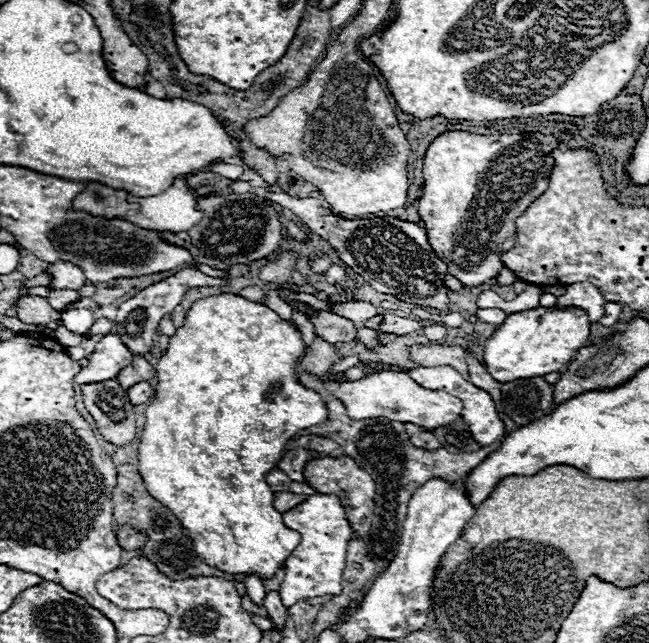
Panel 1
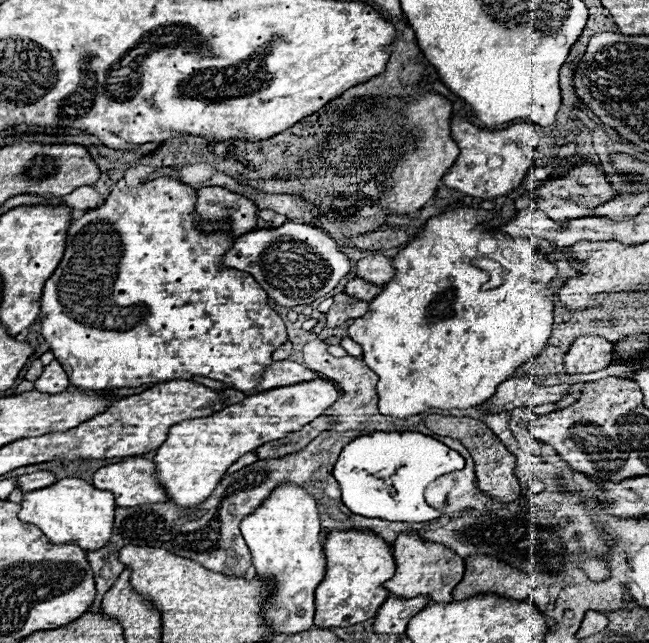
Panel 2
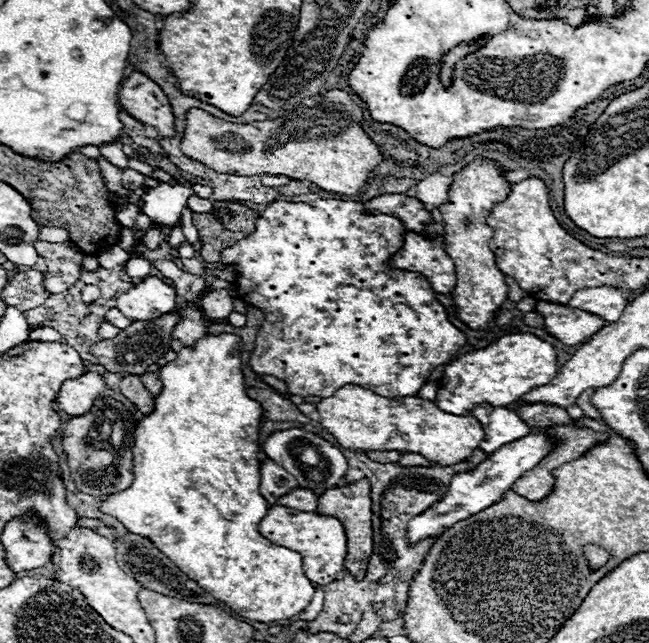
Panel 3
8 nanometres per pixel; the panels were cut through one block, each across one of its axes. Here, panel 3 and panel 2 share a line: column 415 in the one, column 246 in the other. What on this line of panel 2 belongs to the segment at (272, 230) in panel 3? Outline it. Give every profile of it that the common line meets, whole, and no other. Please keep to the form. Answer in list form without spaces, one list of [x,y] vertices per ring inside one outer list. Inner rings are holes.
[[[164,176],[150,182],[144,182],[140,186],[128,186],[124,180],[120,180],[108,198],[92,210],[86,210],[82,218],[70,222],[68,238],[66,238],[66,252],[54,270],[54,274],[44,284],[44,292],[40,298],[40,312],[42,312],[42,336],[48,340],[50,350],[54,352],[56,360],[62,364],[62,368],[68,374],[68,380],[86,390],[108,390],[108,388],[138,388],[144,384],[158,384],[158,382],[170,382],[174,378],[188,378],[204,376],[218,382],[228,384],[234,390],[240,390],[244,394],[256,394],[258,384],[262,382],[264,370],[272,364],[272,352],[280,348],[288,336],[286,326],[278,312],[270,308],[268,294],[260,288],[260,284],[248,274],[240,272],[236,268],[226,268],[222,258],[228,248],[232,248],[236,236],[230,230],[212,230],[204,232],[198,228],[196,220],[196,190],[188,184],[180,182],[178,178]]]

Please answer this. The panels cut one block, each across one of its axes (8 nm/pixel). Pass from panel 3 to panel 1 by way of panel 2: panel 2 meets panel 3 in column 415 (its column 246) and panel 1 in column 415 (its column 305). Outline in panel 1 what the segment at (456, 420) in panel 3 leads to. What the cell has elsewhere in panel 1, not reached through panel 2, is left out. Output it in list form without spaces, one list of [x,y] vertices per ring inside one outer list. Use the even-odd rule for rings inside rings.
[[[374,372],[366,378],[354,380],[354,382],[340,382],[340,384],[330,384],[328,390],[342,400],[346,406],[348,418],[350,420],[366,420],[366,418],[388,418],[394,422],[412,422],[424,430],[434,432],[436,428],[444,424],[452,424],[452,420],[458,420],[462,416],[462,400],[456,396],[450,396],[446,392],[436,392],[422,388],[416,384],[408,374],[404,372]]]

